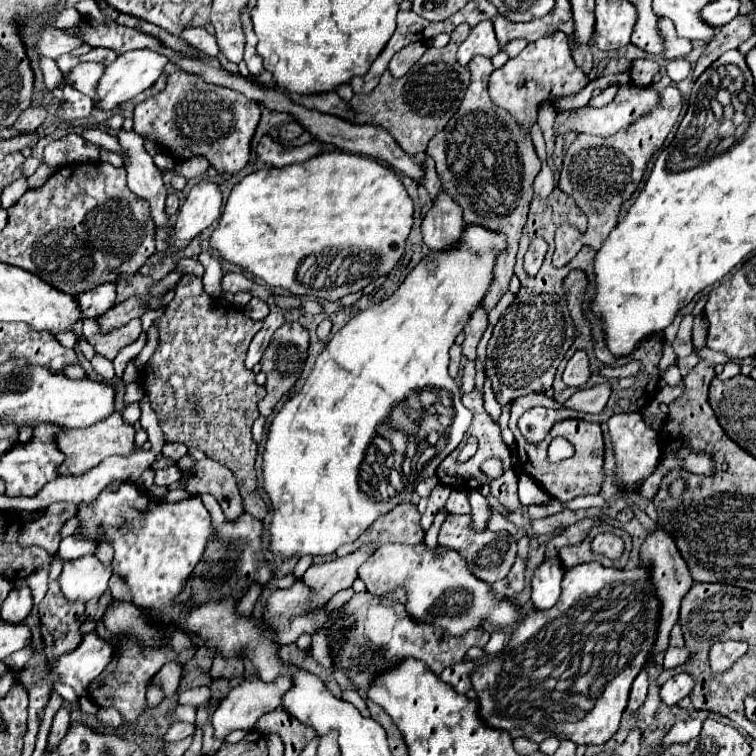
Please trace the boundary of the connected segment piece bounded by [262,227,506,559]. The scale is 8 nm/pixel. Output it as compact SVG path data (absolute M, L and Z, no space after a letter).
M470 227L470 231L466 231L466 239L458 243L458 251L446 251L446 255L430 253L408 273L392 297L356 315L332 337L326 349L318 355L316 365L300 393L290 397L272 419L262 451L262 483L274 509L268 547L272 553L280 555L282 559L302 555L330 555L340 545L356 541L358 535L362 535L362 531L366 531L380 515L406 501L408 489L400 489L400 493L392 497L388 493L388 481L376 479L370 465L378 465L374 461L378 455L378 449L374 447L374 427L378 427L378 421L382 423L382 419L390 415L394 403L400 403L412 391L444 389L450 391L454 401L454 419L448 431L448 443L430 463L426 463L418 477L434 477L438 463L460 445L472 421L472 413L462 405L460 389L448 375L448 351L456 335L466 325L466 319L474 307L482 303L492 279L494 255L498 255L502 247L506 247L506 239L502 239L502 235L488 235L488 231L482 231L482 227Z

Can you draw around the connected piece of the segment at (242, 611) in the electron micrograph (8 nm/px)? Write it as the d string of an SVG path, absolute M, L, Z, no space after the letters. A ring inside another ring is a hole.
M254 585L252 589L248 589L248 593L242 597L242 601L236 605L236 611L238 611L238 615L252 615L252 611L254 611L254 603L256 603L256 599L258 599L258 595L260 595L260 585Z

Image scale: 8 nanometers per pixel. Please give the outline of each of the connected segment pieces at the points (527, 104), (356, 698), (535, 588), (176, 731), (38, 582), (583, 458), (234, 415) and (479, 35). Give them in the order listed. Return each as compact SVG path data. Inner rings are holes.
M556 31L548 37L538 39L536 43L528 43L528 47L520 55L510 59L502 69L496 69L490 77L488 91L490 91L490 97L494 99L494 103L498 103L506 111L510 111L514 115L514 119L528 131L532 121L536 121L538 107L544 101L552 103L560 97L578 93L588 83L590 83L588 75L580 67L576 67L572 55L570 55L568 37L560 31Z
M346 689L346 691L342 691L342 699L354 703L364 717L369 717L370 713L369 710L366 709L364 699L359 695L356 695L356 693L350 693L350 691L352 691L352 689Z
M550 557L536 567L532 575L532 603L538 609L552 607L560 597L560 583L562 583L564 567L558 557Z
M178 721L178 723L174 723L170 729L168 729L168 733L164 735L164 739L166 741L182 741L182 739L186 739L186 737L190 737L192 733L194 733L194 729L196 729L196 725L194 723L182 723L182 721Z
M50 564L43 565L36 569L30 577L27 577L28 587L31 589L34 605L38 605L48 590L48 571Z
M534 393L534 395L524 395L522 399L516 399L512 403L512 413L510 413L510 429L516 435L516 451L518 451L518 457L522 461L524 471L544 485L544 490L546 489L546 493L550 497L554 497L554 499L558 499L562 503L566 503L566 501L570 501L570 499L574 499L578 495L598 495L600 487L604 483L604 475L606 475L604 473L604 437L602 437L600 423L586 423L586 421L576 421L576 419L566 419L566 421L556 423L542 443L532 445L532 443L524 441L524 437L518 428L518 419L520 419L522 413L536 407L536 405L552 407L552 409L560 407L554 399L546 397L544 393ZM554 437L564 437L574 445L576 453L574 453L572 459L560 461L560 463L550 463L548 461L546 449L548 449L548 445L550 445L550 441Z
M184 275L176 287L176 295L172 303L166 307L164 315L154 321L158 329L158 349L148 359L144 369L140 371L140 383L148 393L150 405L160 419L160 427L164 431L166 443L184 443L186 447L196 447L206 453L206 457L226 465L234 471L244 513L250 513L256 519L264 519L266 505L258 495L256 487L256 469L254 459L258 455L256 441L250 435L252 423L258 417L258 401L266 395L264 387L258 387L254 381L254 373L244 367L246 349L252 337L262 329L262 321L252 321L244 311L222 307L222 301L206 295L202 287L202 279L196 275Z
M482 21L478 23L478 27L472 27L468 39L458 47L456 61L462 63L462 67L466 67L472 57L476 55L494 57L498 51L500 51L500 45L496 41L492 21Z

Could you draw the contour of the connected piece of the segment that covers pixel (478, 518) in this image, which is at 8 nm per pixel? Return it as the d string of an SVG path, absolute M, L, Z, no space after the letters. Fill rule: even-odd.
M470 491L470 517L472 517L472 523L470 523L470 529L480 533L488 527L488 521L490 521L490 515L492 515L492 507L490 503L486 501L486 497L480 493L480 491Z

